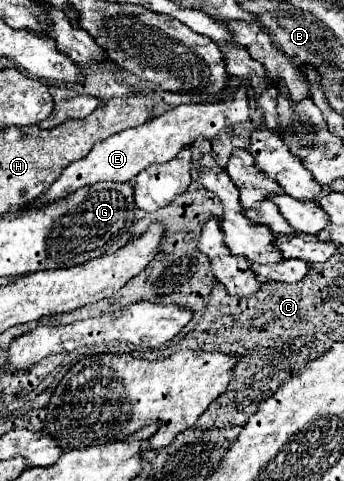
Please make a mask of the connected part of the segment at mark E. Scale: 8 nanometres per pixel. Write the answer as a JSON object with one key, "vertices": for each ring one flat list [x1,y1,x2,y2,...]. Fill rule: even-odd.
{"vertices":[[245,81,239,85,239,89,233,95,223,97,219,101,179,105,173,111,153,117,151,121,147,121,139,127,125,129,109,139,97,141,97,145,93,145,93,149,89,151,89,155,79,161,73,161,61,173,61,177,35,203,45,205,47,201,57,201,57,199,67,197,69,193,77,191,79,187,93,185,97,181,131,181,137,173,141,173,149,165,171,161,183,147,189,147,195,139,211,139,221,129,225,129,233,123,247,121,247,117,249,117,249,101,247,101]]}

